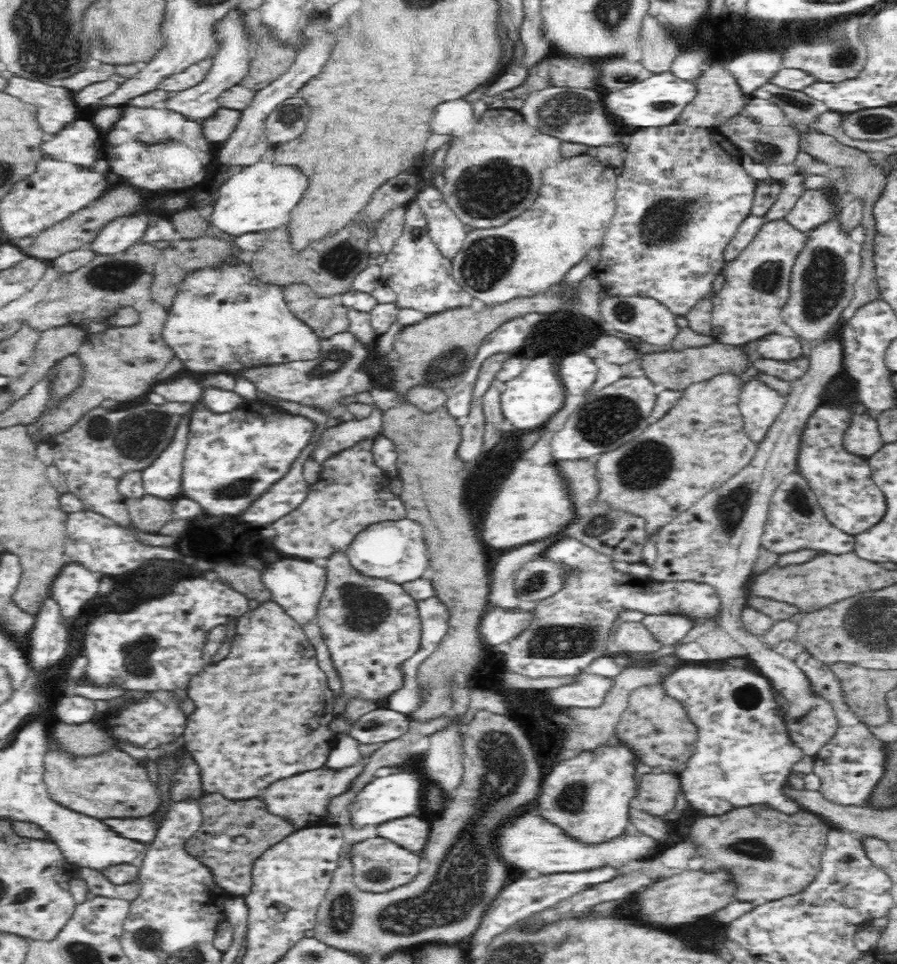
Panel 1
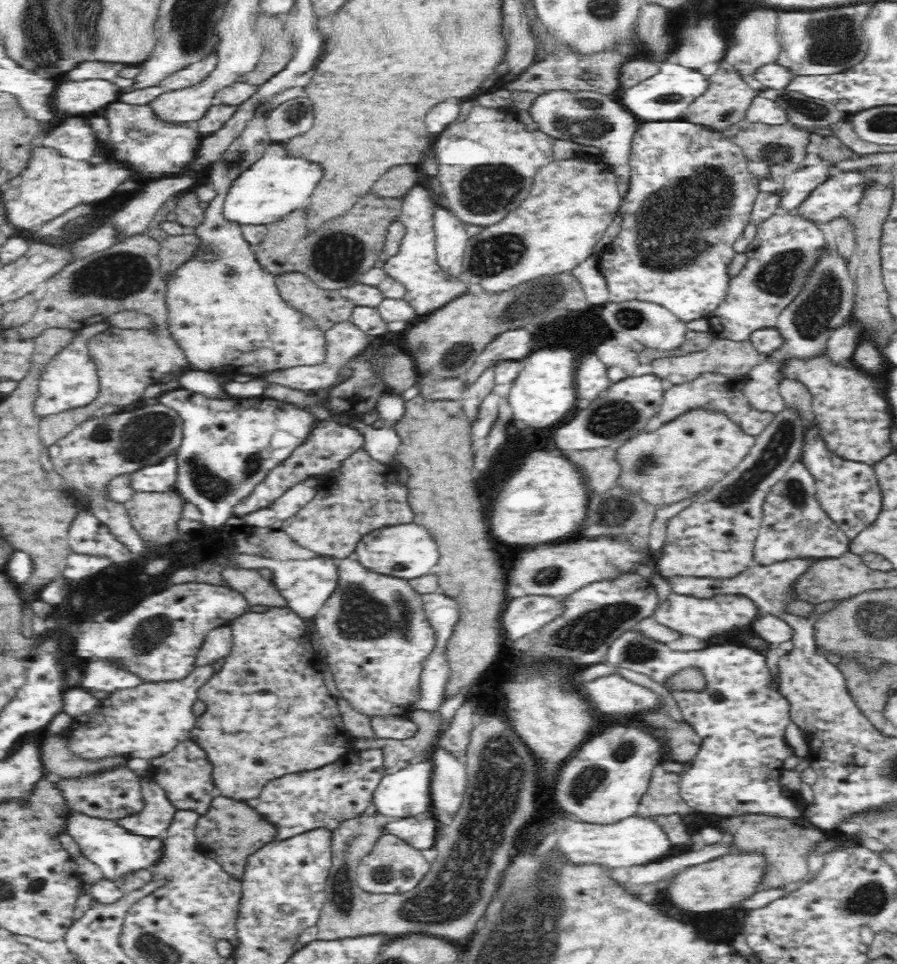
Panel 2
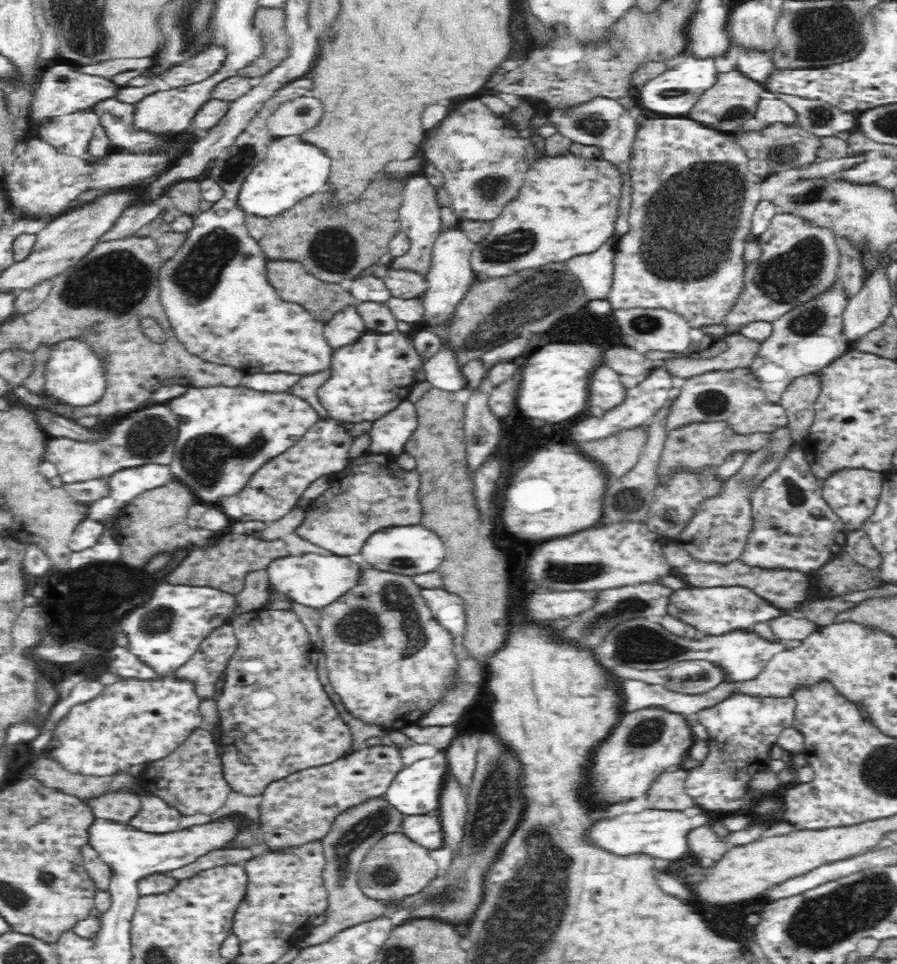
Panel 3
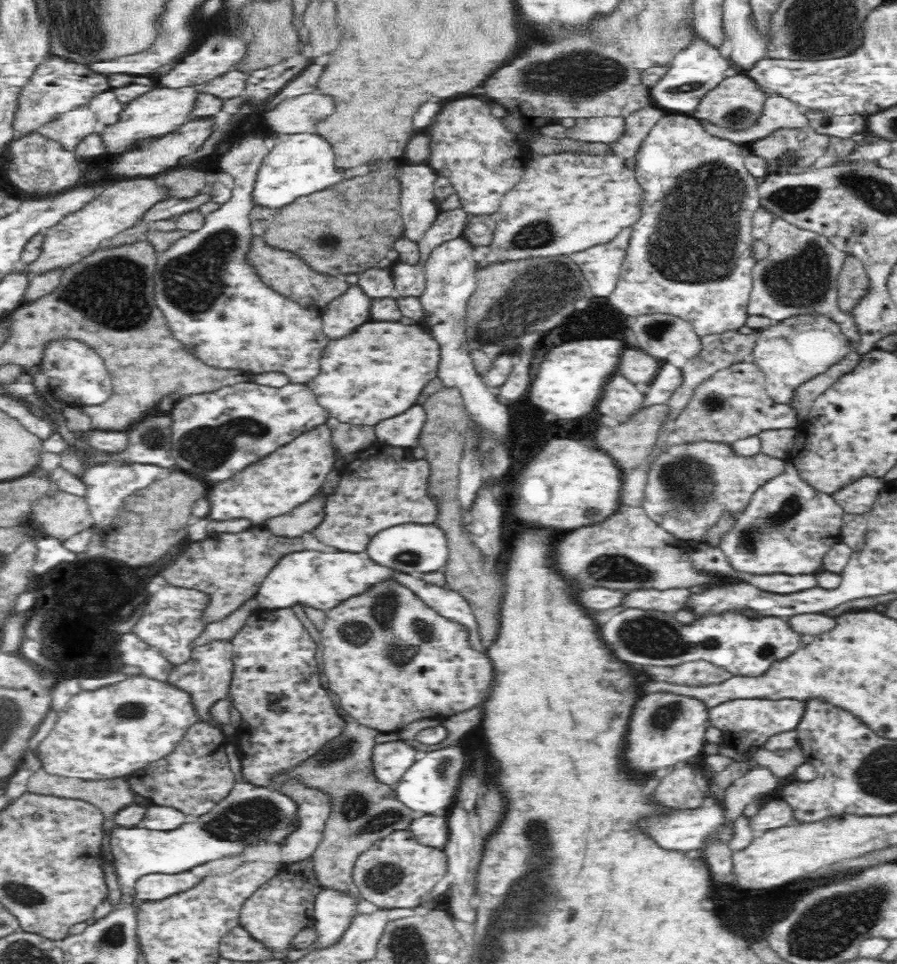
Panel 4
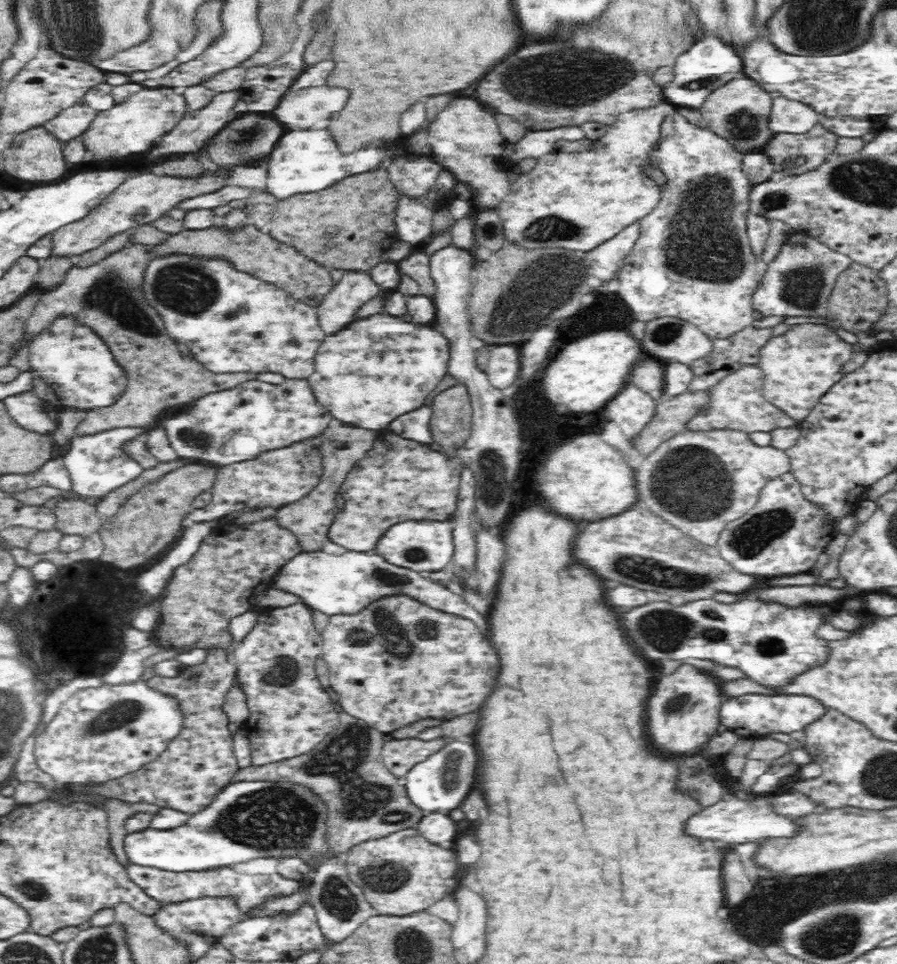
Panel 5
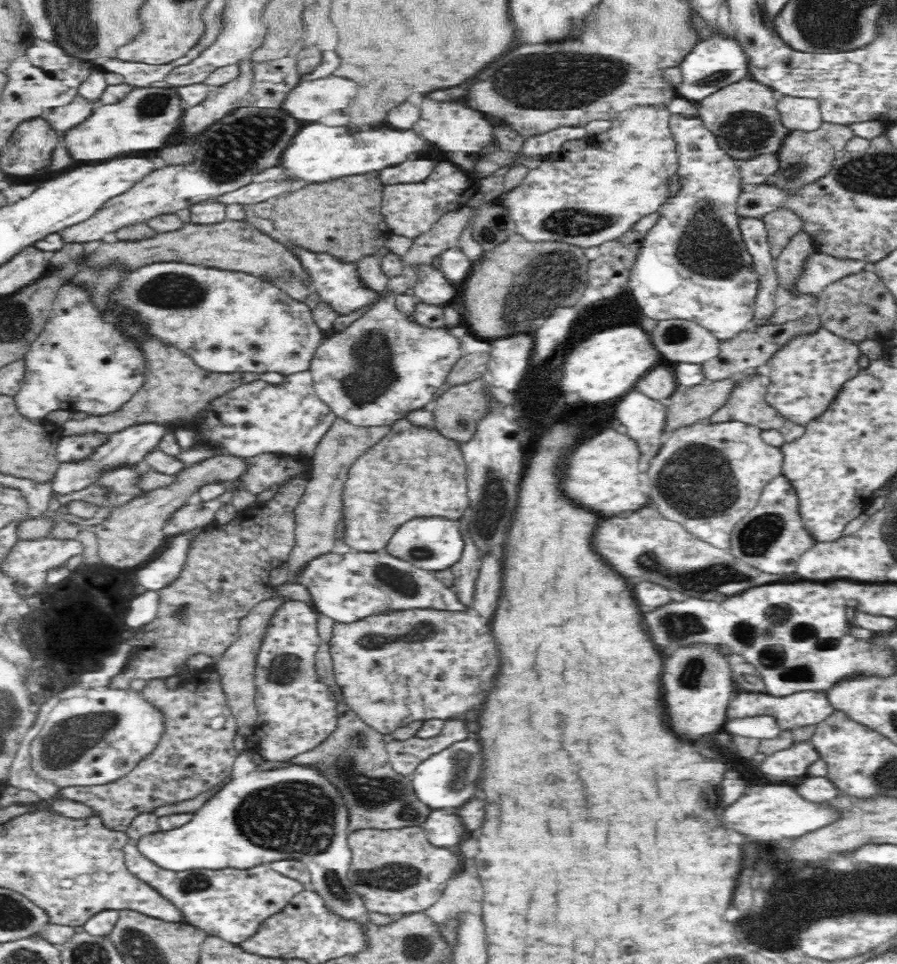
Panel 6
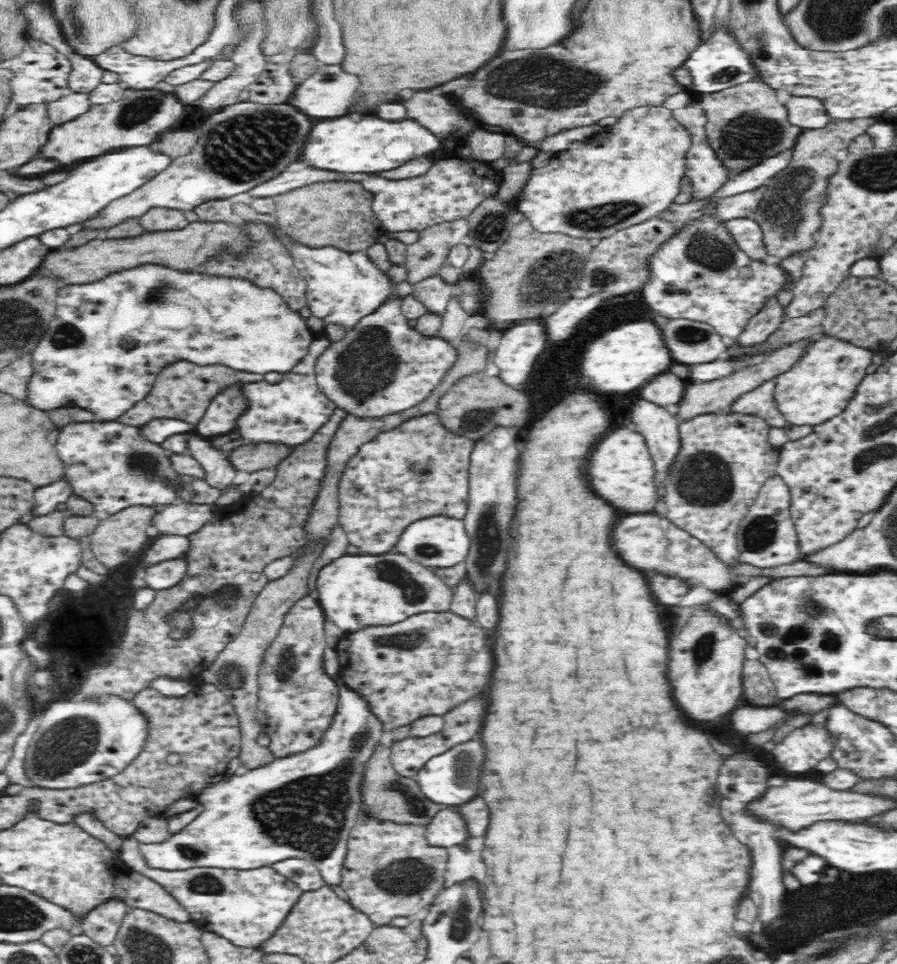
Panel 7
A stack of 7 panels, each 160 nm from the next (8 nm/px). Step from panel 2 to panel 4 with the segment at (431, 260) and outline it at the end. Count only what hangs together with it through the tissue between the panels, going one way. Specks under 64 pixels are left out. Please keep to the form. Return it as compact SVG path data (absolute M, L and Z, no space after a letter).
M402 164L400 215L403 221L403 237L418 244L430 231L440 213L434 197L437 172L428 166Z

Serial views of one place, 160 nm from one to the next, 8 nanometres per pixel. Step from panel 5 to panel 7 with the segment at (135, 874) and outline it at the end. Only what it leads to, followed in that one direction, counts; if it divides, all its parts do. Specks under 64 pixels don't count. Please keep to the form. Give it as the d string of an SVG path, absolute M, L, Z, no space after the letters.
M132 836L122 837L119 855L125 866L150 878L171 894L190 913L191 922L196 926L203 931L216 933L234 945L259 948L259 944L281 926L303 892L294 881L276 872L272 866L252 870L196 867L167 871L152 868L142 855L140 844Z

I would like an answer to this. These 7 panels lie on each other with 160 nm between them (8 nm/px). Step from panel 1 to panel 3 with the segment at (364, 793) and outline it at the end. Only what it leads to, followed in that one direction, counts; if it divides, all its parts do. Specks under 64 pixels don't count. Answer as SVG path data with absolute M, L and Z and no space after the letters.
M442 752L440 754L436 753L434 758L420 759L408 767L401 768L382 797L391 807L394 807L404 816L430 814L438 808L439 792L448 774L444 754Z

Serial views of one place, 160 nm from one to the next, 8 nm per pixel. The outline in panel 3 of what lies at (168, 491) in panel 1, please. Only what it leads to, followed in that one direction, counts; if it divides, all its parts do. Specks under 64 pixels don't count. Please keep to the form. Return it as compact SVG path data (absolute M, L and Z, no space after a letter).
M148 464L132 467L110 476L110 496L87 504L88 516L102 521L119 515L120 509L138 493L164 486L174 480L169 465Z

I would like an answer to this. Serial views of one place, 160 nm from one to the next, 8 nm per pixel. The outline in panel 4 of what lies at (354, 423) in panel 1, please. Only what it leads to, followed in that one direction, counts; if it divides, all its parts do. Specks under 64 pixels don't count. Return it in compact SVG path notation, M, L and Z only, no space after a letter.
M326 423L302 433L278 451L265 456L258 462L238 472L232 480L208 487L206 498L211 509L208 518L214 520L234 520L246 518L254 526L262 526L266 520L286 515L300 504L319 494L324 478L331 470L339 469L337 449L332 443L330 427Z

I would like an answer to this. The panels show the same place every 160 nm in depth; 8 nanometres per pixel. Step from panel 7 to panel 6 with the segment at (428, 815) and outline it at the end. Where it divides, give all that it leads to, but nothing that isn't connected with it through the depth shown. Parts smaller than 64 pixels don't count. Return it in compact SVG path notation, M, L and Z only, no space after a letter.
M338 698L337 727L318 745L308 752L293 756L283 761L266 761L252 751L251 756L256 769L269 772L286 766L301 766L313 768L326 779L339 796L347 810L347 832L358 830L396 830L404 827L420 827L426 820L430 808L422 806L412 788L408 777L397 774L389 763L389 756L385 749L384 735L368 726L346 704Z

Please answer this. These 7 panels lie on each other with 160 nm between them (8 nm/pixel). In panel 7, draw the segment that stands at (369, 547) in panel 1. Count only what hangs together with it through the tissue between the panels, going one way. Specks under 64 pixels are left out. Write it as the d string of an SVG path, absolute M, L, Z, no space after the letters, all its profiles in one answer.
M440 515L416 520L402 531L392 551L406 554L410 560L426 568L450 568L460 564L466 560L466 554L470 550L470 538L462 520Z

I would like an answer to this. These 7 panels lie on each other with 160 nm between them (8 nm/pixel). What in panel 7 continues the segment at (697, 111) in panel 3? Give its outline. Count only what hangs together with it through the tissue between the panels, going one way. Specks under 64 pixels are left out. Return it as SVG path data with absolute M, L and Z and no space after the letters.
M742 82L730 85L708 96L696 96L697 100L700 98L698 106L704 111L707 118L705 134L710 146L718 148L714 151L718 152L719 160L722 156L722 160L726 160L725 166L730 168L734 174L742 172L746 168L752 168L762 162L764 158L776 156L778 152L784 152L794 146L801 129L789 123L786 107L777 101L776 91L762 82Z

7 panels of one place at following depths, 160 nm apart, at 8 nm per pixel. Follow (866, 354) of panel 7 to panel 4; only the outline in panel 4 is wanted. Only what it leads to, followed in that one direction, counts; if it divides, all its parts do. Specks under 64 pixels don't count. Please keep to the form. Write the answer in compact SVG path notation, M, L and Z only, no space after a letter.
M796 313L760 331L751 356L753 363L763 372L770 398L774 402L788 405L794 389L798 388L799 384L838 364L852 351L850 340L830 315Z

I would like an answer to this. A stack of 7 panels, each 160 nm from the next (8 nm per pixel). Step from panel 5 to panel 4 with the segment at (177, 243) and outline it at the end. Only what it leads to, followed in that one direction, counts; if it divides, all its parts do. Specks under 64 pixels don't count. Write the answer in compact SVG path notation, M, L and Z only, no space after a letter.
M253 238L248 256L250 263L256 267L262 282L282 294L286 299L292 300L304 308L317 310L319 313L328 308L335 299L346 295L350 286L335 277L328 278L327 275L314 272L297 254L267 246L262 238Z

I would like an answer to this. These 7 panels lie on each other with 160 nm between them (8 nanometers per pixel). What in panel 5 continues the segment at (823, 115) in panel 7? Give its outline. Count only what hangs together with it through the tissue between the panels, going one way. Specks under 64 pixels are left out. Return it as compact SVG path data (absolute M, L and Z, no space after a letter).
M780 95L771 100L767 129L772 133L802 134L818 123L819 117L809 105Z

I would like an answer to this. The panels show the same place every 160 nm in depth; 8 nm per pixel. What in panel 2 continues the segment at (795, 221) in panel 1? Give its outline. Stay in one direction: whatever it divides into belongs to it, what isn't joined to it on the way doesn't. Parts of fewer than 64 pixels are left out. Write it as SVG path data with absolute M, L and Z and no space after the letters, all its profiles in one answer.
M834 172L798 205L794 214L817 224L841 217L846 208L858 204L868 180L859 172Z

